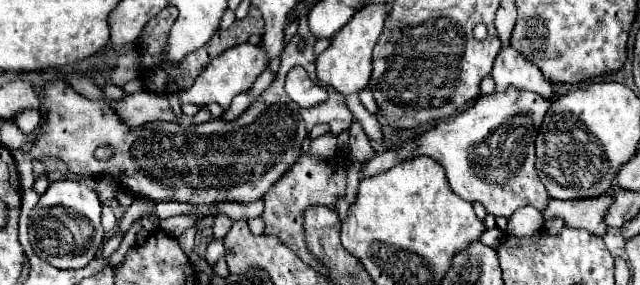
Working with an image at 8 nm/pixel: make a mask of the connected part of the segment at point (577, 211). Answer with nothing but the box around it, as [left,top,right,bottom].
[544,193,614,237]

